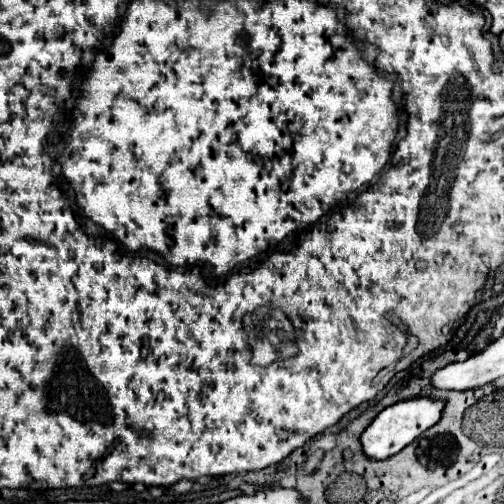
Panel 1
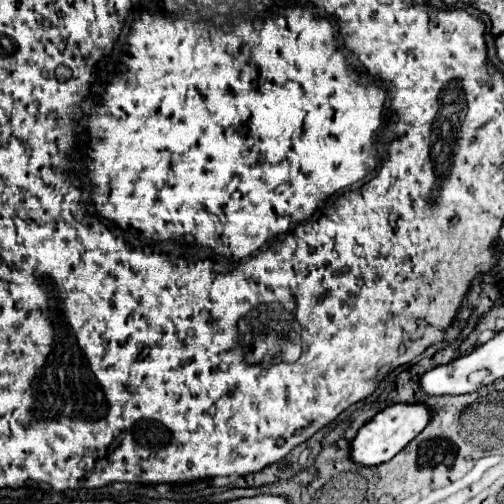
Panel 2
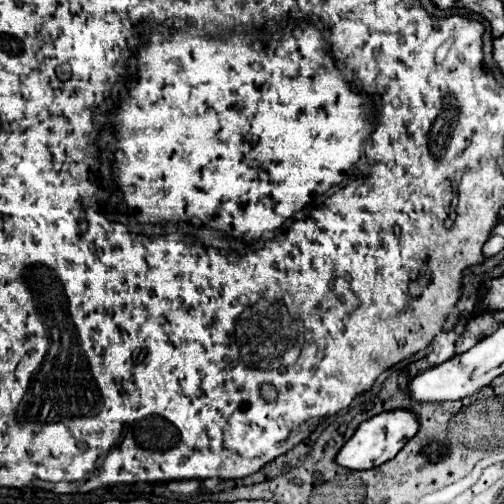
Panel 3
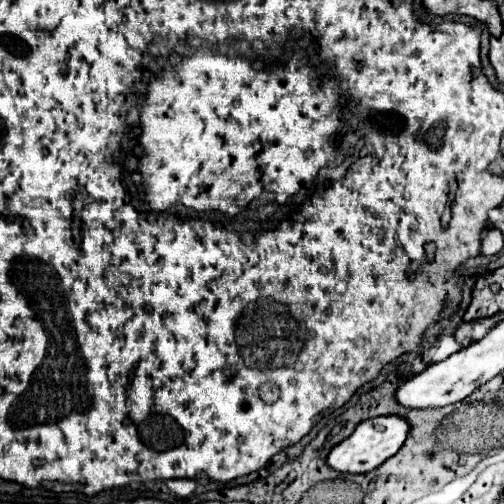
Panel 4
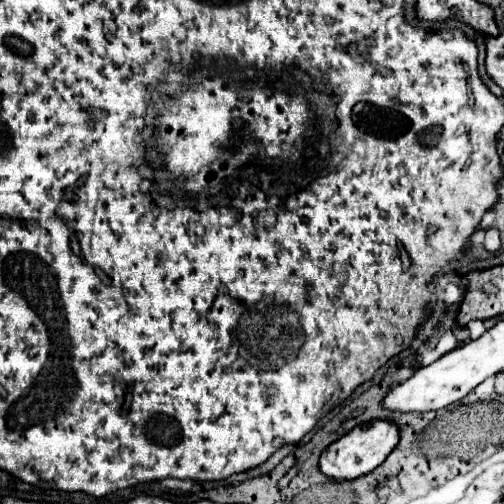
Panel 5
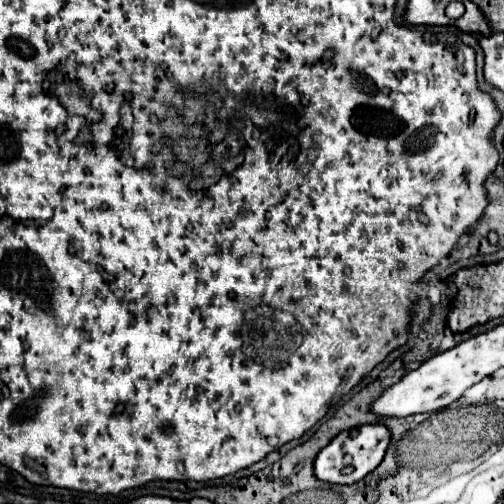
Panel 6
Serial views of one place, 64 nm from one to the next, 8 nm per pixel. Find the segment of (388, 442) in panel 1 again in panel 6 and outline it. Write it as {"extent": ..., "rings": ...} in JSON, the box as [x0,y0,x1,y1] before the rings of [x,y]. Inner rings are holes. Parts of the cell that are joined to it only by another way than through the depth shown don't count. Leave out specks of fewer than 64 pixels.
{"extent":[314,424,390,484],"rings":[[[380,424],[360,426],[352,430],[352,438],[350,432],[340,432],[326,448],[318,452],[314,460],[314,474],[318,480],[328,484],[356,484],[382,462],[388,442],[390,442],[390,432]]]}

